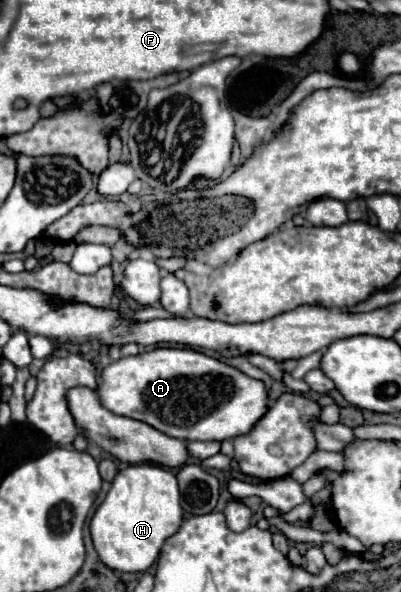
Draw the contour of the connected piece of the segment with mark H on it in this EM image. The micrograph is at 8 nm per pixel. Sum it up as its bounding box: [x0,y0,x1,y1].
[90,464,182,572]

